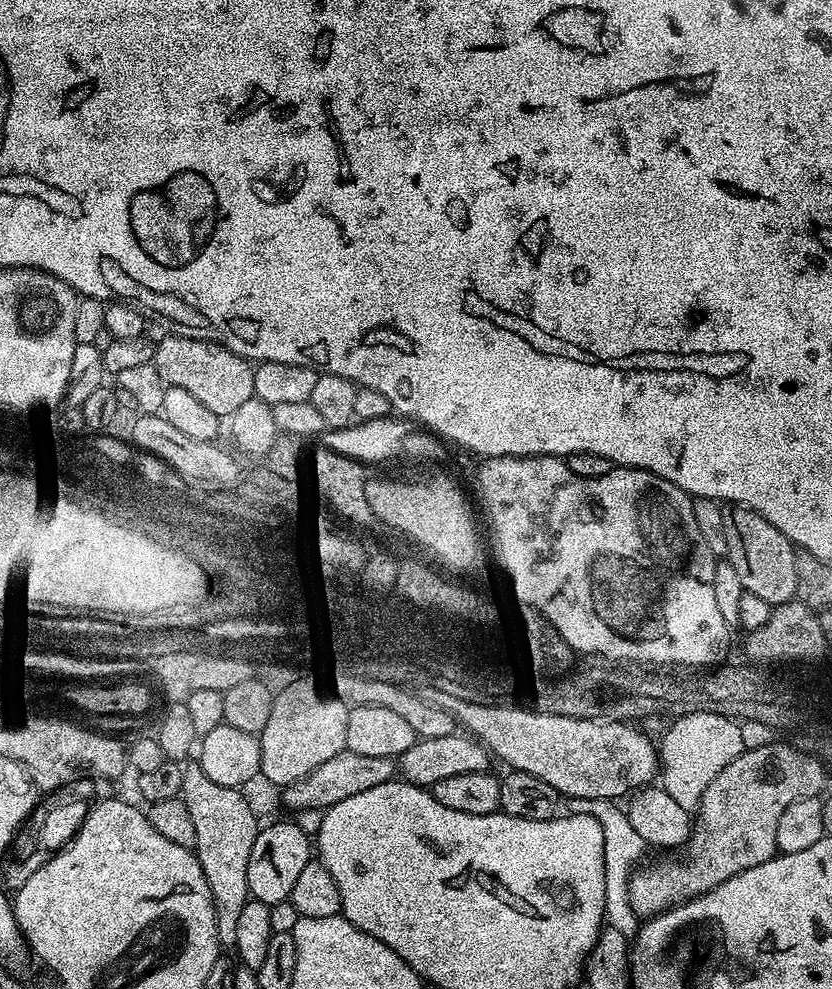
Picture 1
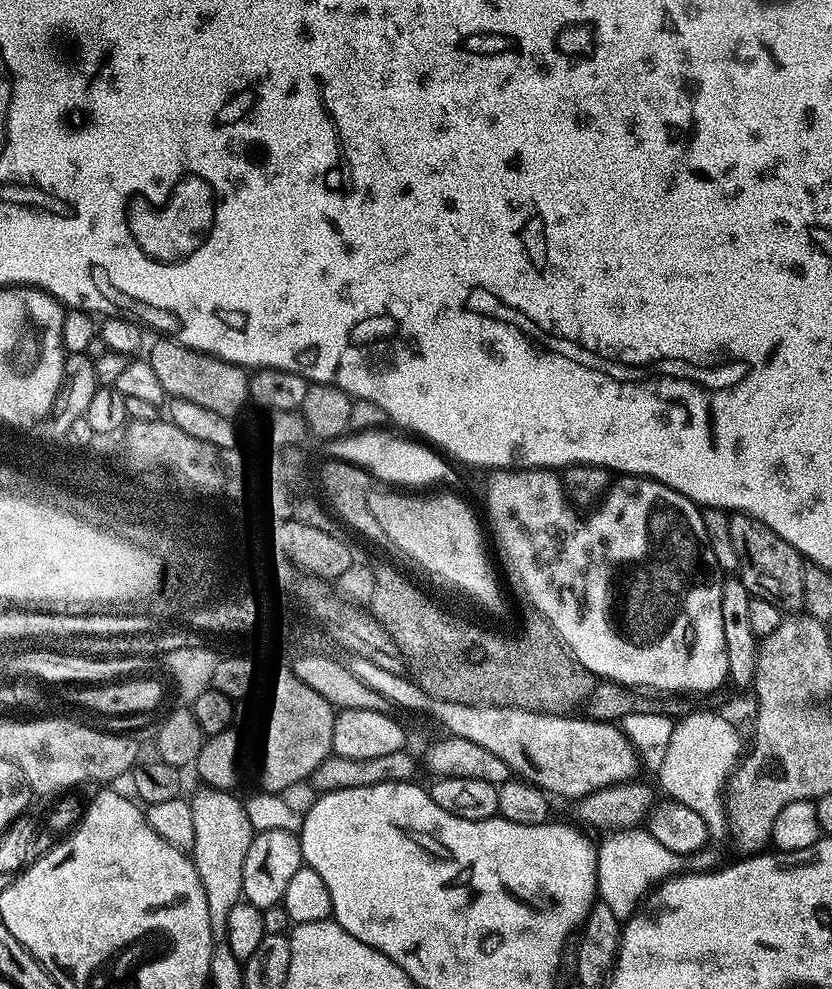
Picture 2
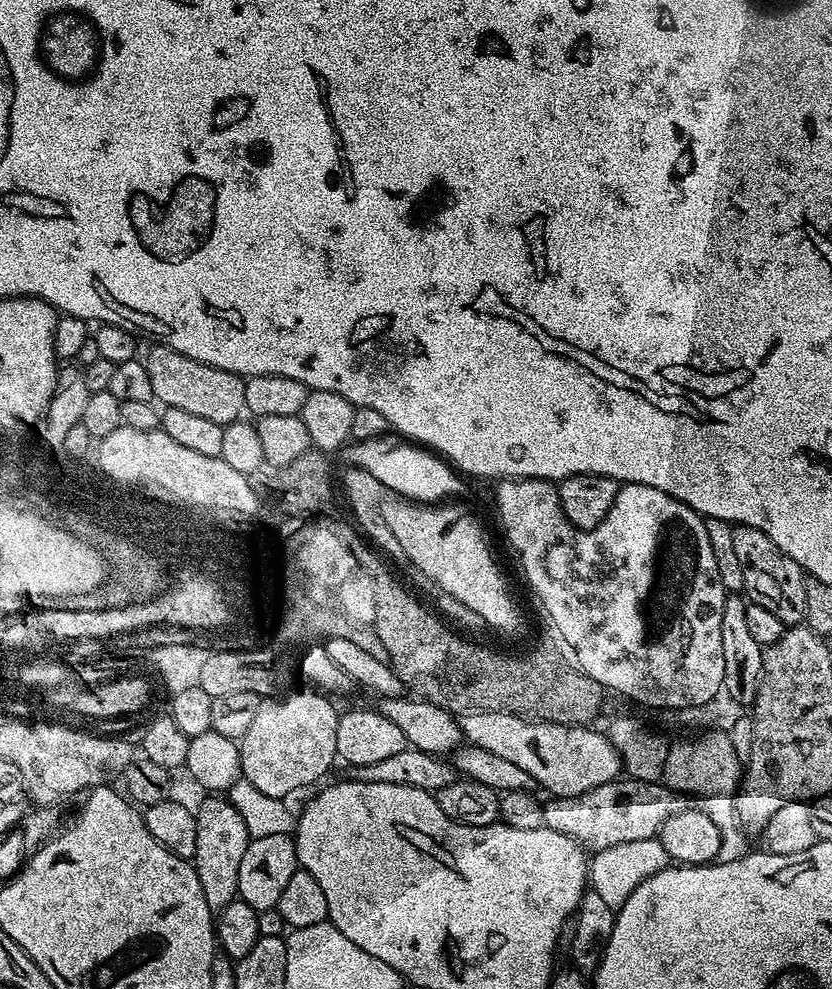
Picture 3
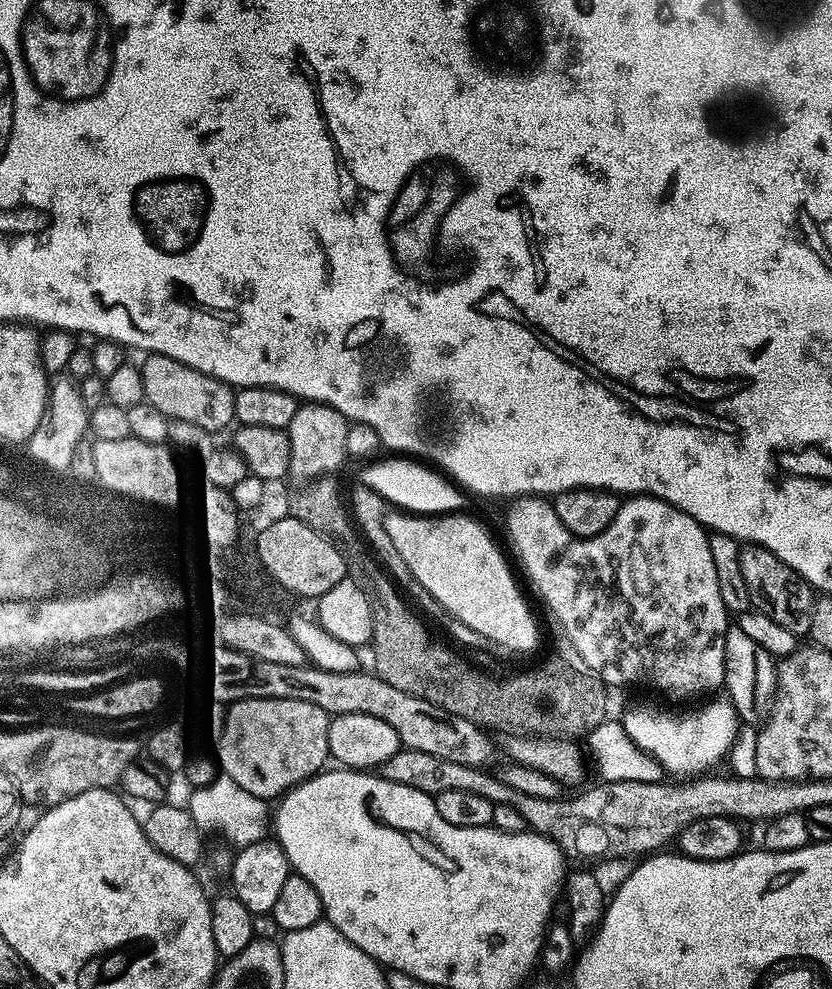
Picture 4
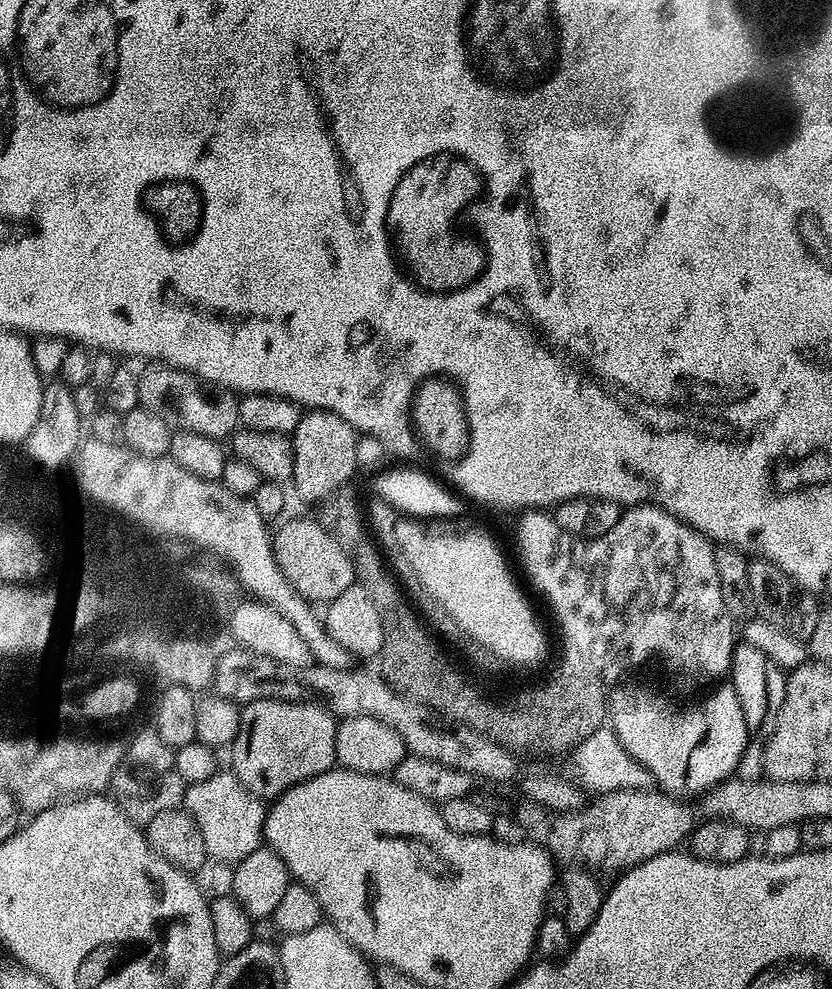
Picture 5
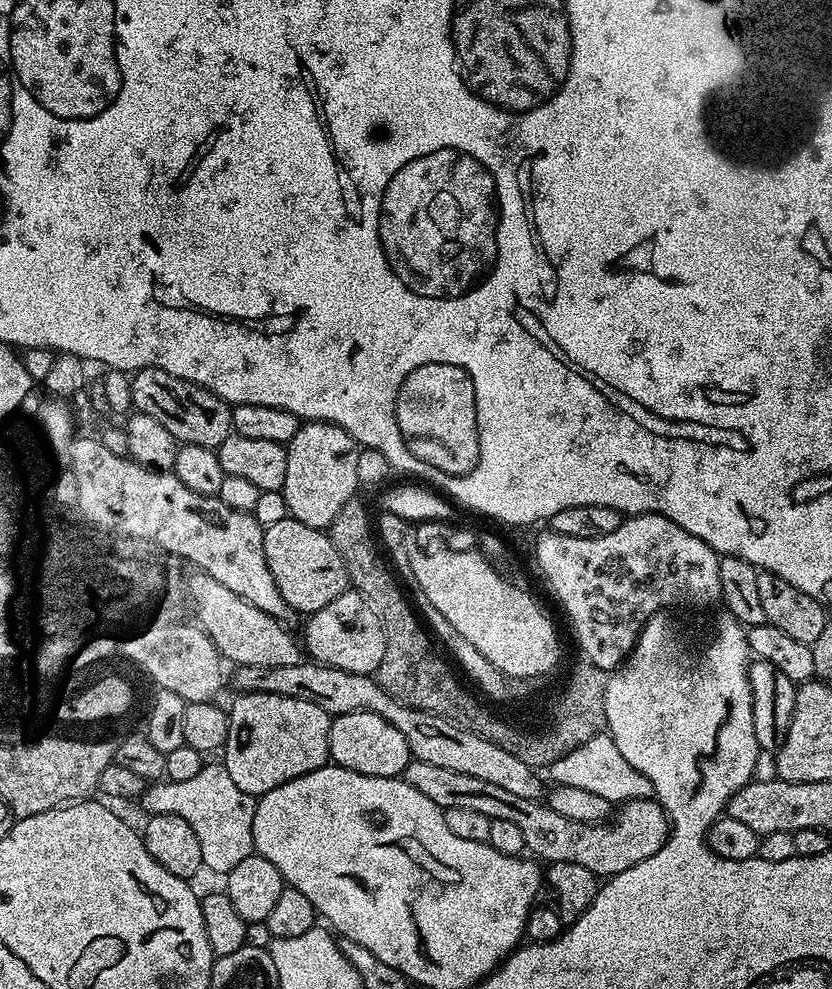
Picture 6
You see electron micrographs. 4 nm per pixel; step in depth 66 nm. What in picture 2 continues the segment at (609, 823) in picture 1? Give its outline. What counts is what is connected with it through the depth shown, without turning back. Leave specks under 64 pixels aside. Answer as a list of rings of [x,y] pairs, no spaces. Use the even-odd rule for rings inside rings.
[[[634,827],[629,829],[615,829],[602,842],[599,841],[596,853],[596,889],[599,901],[608,906],[613,911],[614,916],[621,922],[626,922],[635,911],[639,909],[638,904],[647,895],[647,892],[661,883],[665,879],[671,879],[678,875],[703,874],[713,871],[719,867],[720,850],[722,850],[719,843],[708,843],[698,851],[692,852],[690,855],[678,855],[677,852],[667,850],[667,848],[653,835],[647,832],[647,829],[641,827]]]

